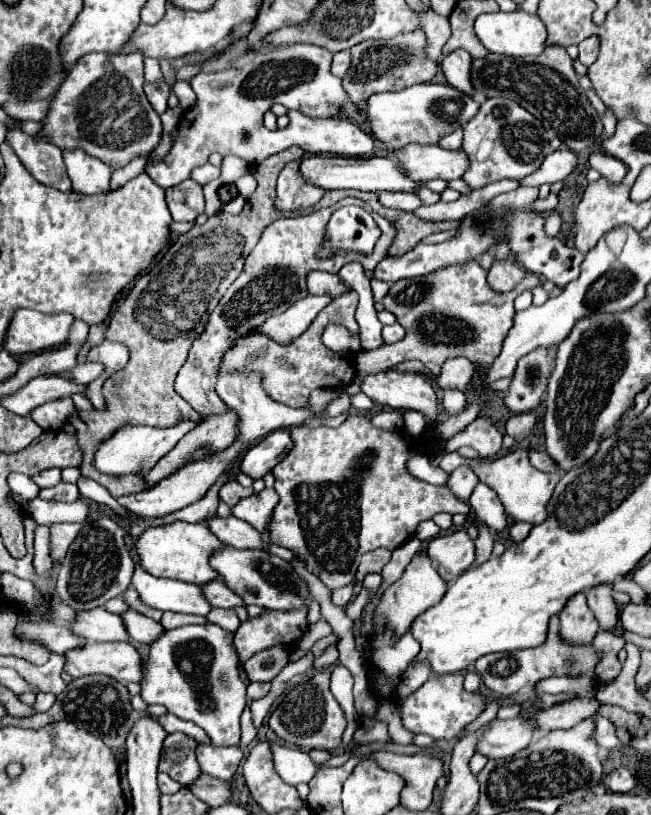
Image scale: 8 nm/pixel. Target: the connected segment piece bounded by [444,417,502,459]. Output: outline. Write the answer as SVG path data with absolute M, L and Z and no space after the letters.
M476 417L462 433L446 441L444 449L458 451L464 445L474 447L482 459L492 459L502 449L502 433L498 433L490 417Z

